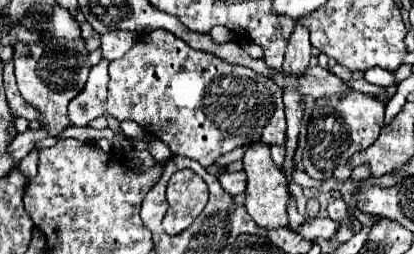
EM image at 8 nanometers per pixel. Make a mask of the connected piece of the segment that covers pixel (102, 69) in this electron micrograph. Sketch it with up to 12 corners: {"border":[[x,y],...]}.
{"border":[[109,60],[93,66],[69,120],[87,126],[105,114]]}

